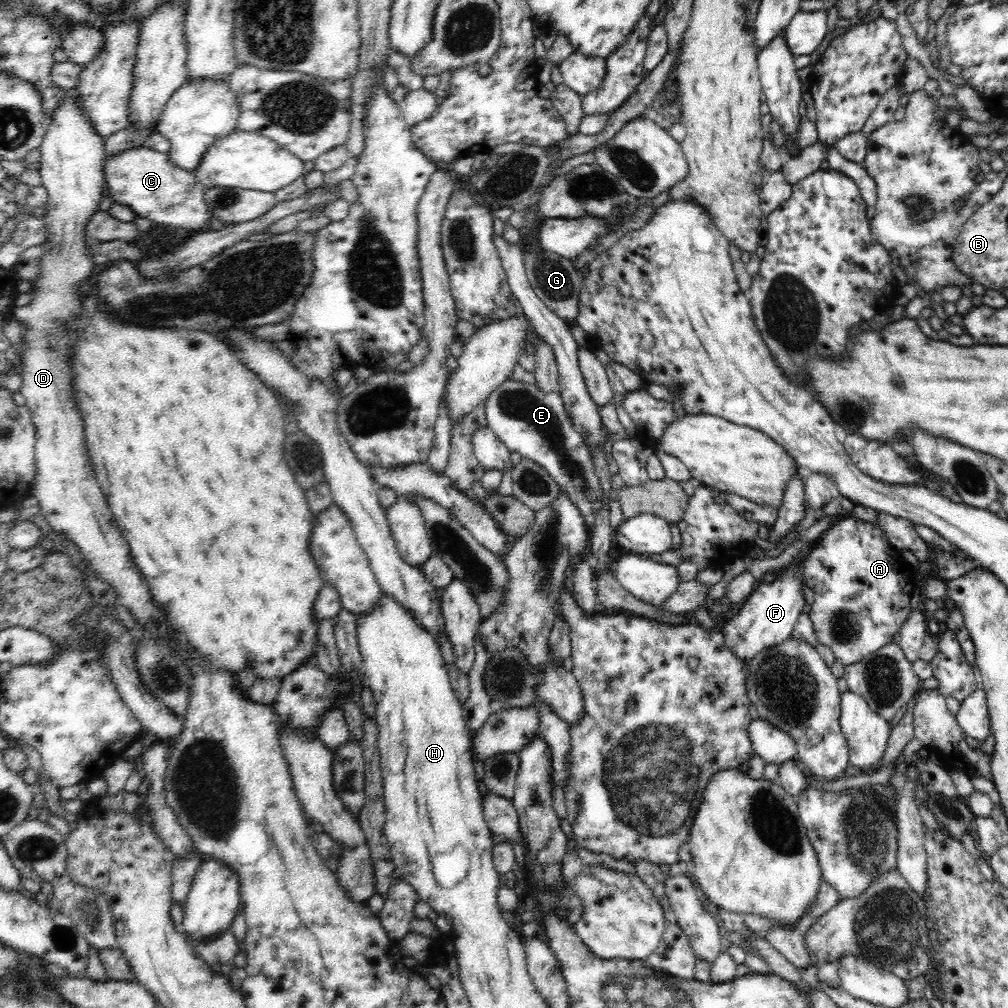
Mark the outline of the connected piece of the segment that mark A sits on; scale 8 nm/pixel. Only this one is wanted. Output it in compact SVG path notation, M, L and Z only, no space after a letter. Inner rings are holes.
M854 514L838 517L834 524L823 532L802 570L807 586L816 593L810 618L814 623L818 642L828 645L835 660L848 666L860 662L870 653L892 643L906 617L911 611L911 597L917 586L915 571L904 560L901 551L890 545L886 532L872 522L864 522Z

